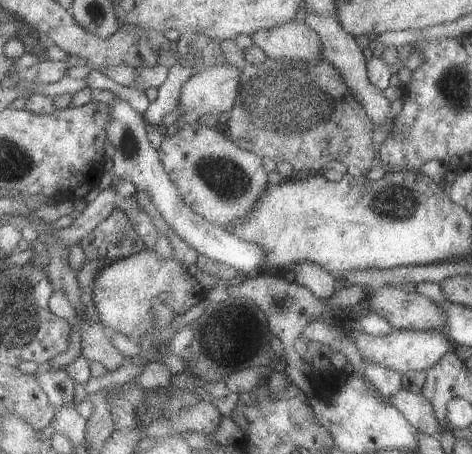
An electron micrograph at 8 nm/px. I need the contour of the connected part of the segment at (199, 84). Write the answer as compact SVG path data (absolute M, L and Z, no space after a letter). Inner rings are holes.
M211 65L193 73L183 81L178 96L176 115L185 112L219 115L234 103L240 82L240 70L235 65Z

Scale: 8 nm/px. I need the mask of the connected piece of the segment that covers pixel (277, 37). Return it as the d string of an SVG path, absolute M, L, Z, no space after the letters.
M295 18L268 29L256 30L250 38L267 57L298 63L314 63L321 59L322 44L317 33L305 22L299 24Z

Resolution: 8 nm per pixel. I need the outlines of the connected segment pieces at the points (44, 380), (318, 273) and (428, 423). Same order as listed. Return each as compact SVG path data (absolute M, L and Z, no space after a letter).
M67 368L61 370L49 370L35 374L43 385L45 392L48 392L51 402L58 408L66 404L77 404L75 388L77 382L68 373Z
M311 263L297 265L294 273L294 282L305 287L317 298L327 300L334 293L333 282L335 282L336 274L327 272Z
M401 389L389 400L414 429L434 437L440 434L440 424L432 404L421 393Z

